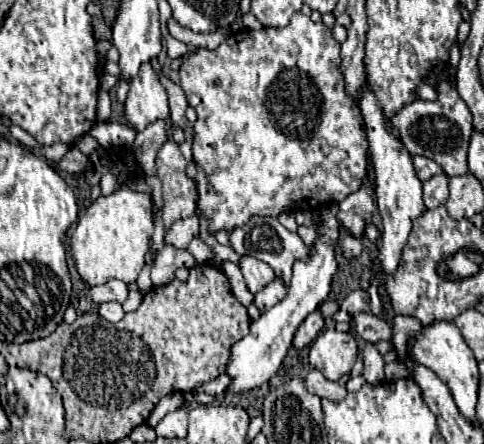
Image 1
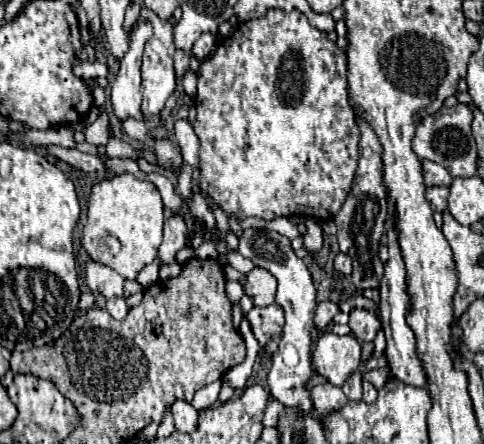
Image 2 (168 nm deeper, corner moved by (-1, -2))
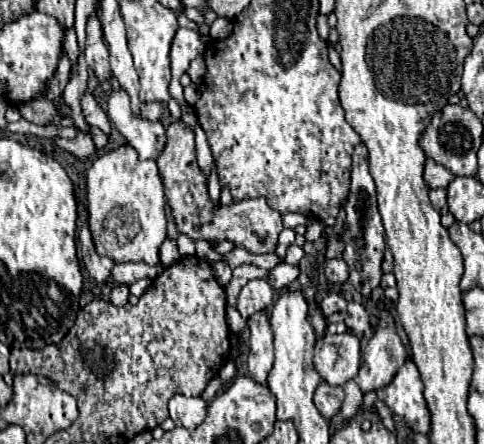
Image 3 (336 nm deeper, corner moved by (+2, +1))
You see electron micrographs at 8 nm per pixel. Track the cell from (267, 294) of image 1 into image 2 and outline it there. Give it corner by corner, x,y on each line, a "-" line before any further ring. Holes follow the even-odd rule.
270,304
266,308
252,308
248,312
248,322
262,352
266,356
272,356
278,348
284,326
284,312
280,312
280,306

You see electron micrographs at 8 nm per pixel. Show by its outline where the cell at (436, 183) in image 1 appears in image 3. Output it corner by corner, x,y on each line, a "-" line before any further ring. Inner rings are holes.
431,189
429,191
429,199
433,209
437,209
441,215
447,215
447,191
445,189

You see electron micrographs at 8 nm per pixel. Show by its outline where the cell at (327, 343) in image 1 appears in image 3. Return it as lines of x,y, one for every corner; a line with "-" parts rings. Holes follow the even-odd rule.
345,331
341,335
325,333
315,343
315,369
329,385
343,385
357,375
361,365
359,339

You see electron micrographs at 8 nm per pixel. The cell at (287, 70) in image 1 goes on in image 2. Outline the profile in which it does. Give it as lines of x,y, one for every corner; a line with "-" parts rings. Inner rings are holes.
270,8
266,16
248,20
236,28
236,32
230,38
224,38
218,46
218,50
202,60
198,70
198,92
196,92
196,110
198,110
198,122
194,124
196,136
200,138
200,164
202,164
202,176
200,176
200,188
204,194
212,196
214,202
226,212
234,214
236,218
248,218
248,216
260,216
264,220
272,220
278,216
306,216
306,218
320,218
322,222
328,222
336,216
336,212
342,208
352,180
356,172
356,160
358,160
358,142
360,142
360,130
356,124
356,114
350,106
348,98
348,84
346,84
346,54
340,50
334,42
326,38
326,32
320,32
312,28
306,20
306,16
298,10
284,12

